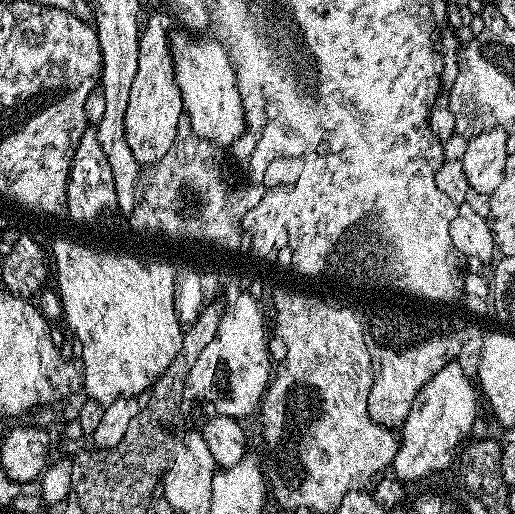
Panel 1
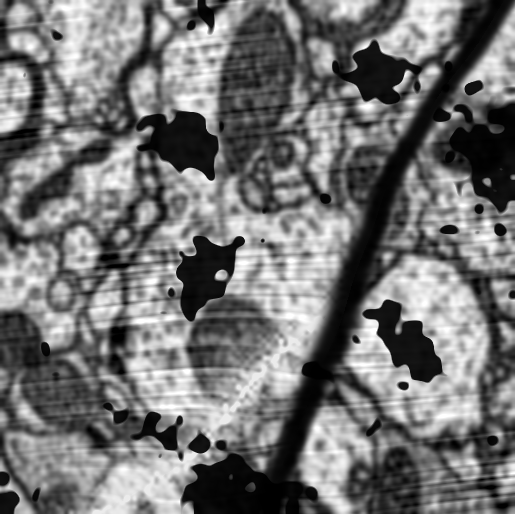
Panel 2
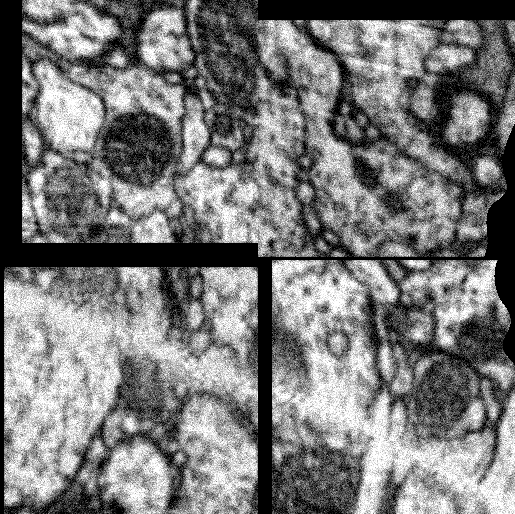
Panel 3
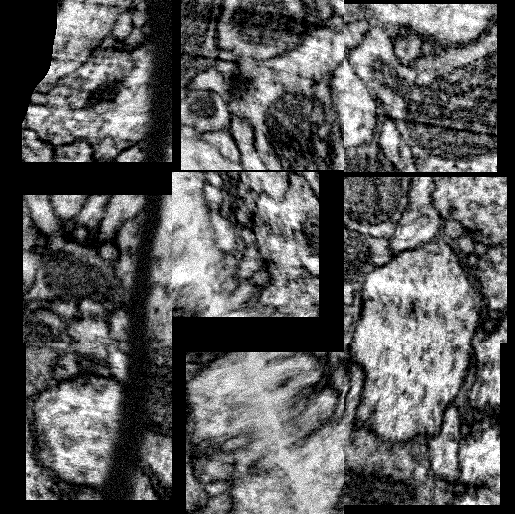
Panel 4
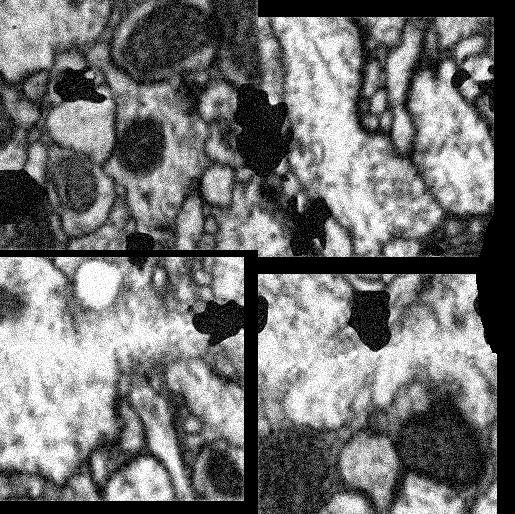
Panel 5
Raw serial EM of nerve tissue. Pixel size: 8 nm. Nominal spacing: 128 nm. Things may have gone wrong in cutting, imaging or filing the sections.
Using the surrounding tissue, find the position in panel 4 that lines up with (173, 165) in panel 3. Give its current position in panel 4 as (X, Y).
(269, 160)

